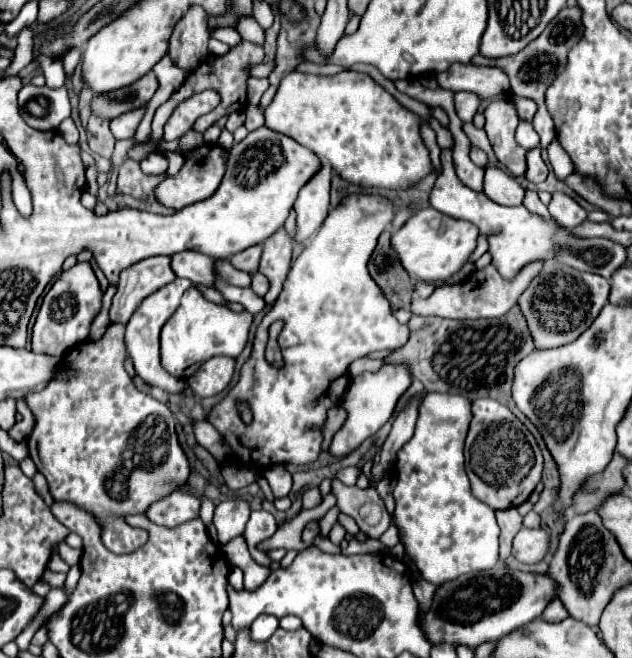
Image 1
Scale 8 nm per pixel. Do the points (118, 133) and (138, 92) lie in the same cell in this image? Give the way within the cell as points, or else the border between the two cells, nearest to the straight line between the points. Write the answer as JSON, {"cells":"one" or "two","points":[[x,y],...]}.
{"cells":"two","points":[[110,121],[114,120],[114,118],[117,118],[118,116],[124,115],[126,112],[136,111],[138,108],[145,107]]}

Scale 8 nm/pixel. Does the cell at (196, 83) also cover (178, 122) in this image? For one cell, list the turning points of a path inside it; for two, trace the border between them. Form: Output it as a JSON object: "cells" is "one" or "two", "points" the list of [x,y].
{"cells":"two","points":[[162,138],[163,127],[168,121],[169,115],[172,115],[174,108],[180,102],[187,100],[194,94],[208,90],[217,92],[220,99]]}

